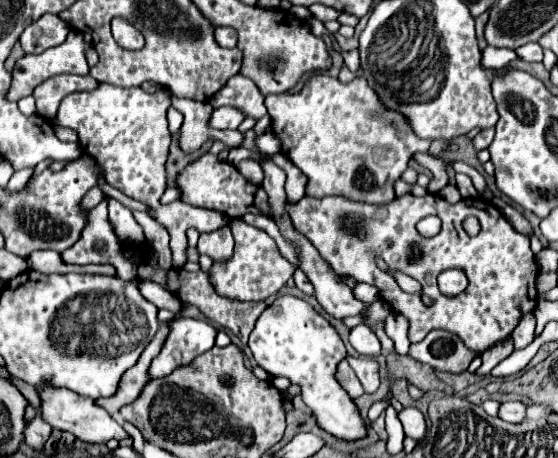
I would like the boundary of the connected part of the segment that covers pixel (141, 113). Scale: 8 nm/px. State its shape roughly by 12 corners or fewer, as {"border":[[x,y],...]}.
{"border":[[98,86],[56,122],[110,186],[168,228],[174,268],[186,232],[228,224],[216,210],[160,204],[170,146],[162,90]]}

